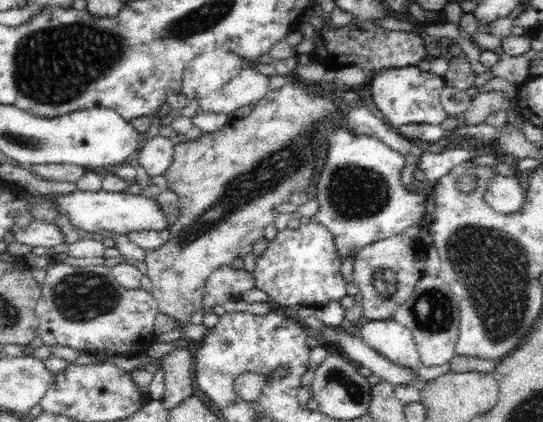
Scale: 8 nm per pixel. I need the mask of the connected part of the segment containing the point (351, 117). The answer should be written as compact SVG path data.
M360 99L358 106L349 109L346 118L347 127L351 131L376 137L405 155L407 163L403 167L401 184L409 187L410 191L414 191L416 182L413 178L413 171L417 168L418 159L424 152L424 145L414 139L406 138L397 129L389 127L383 119L377 118Z

